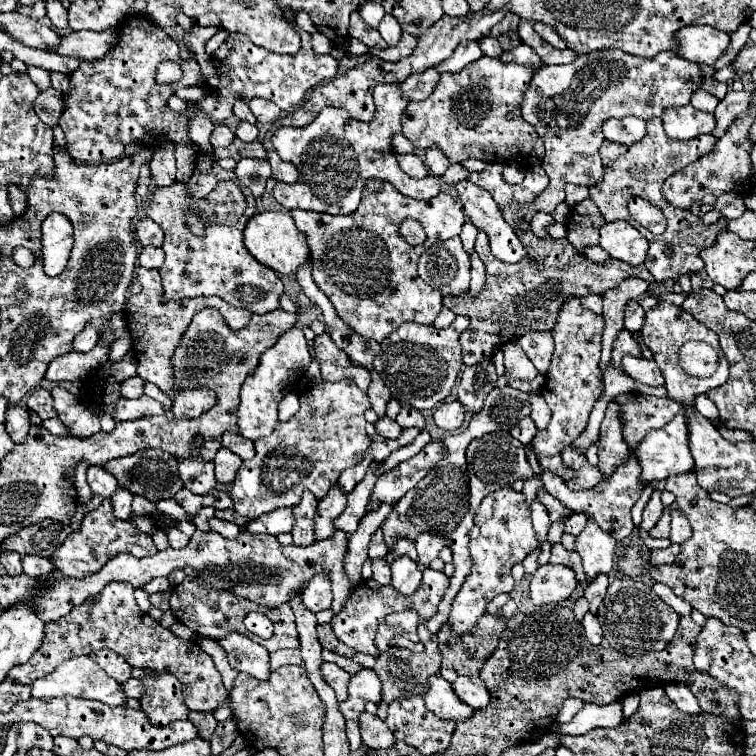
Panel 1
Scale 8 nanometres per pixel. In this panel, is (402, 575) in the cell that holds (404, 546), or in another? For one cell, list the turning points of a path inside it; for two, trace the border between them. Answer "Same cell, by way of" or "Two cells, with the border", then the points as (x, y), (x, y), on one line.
Two cells, with the border (390, 566), (393, 565), (393, 563), (399, 557), (404, 556), (410, 557), (413, 561), (418, 562)

